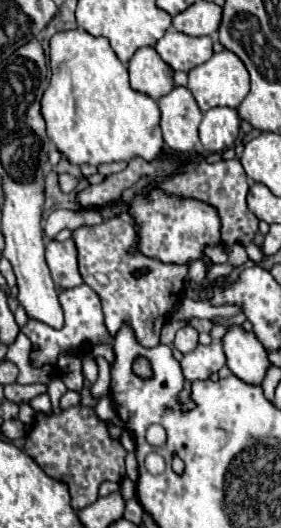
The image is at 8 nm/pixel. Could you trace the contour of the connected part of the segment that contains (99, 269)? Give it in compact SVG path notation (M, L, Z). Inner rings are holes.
M111 218L99 226L81 226L73 230L73 240L79 254L79 272L83 282L91 286L101 298L107 332L115 338L123 326L129 326L137 342L145 348L159 344L159 332L169 320L173 306L181 298L187 266L159 264L135 250L135 230L127 218ZM97 276L107 276L107 282L101 284Z

